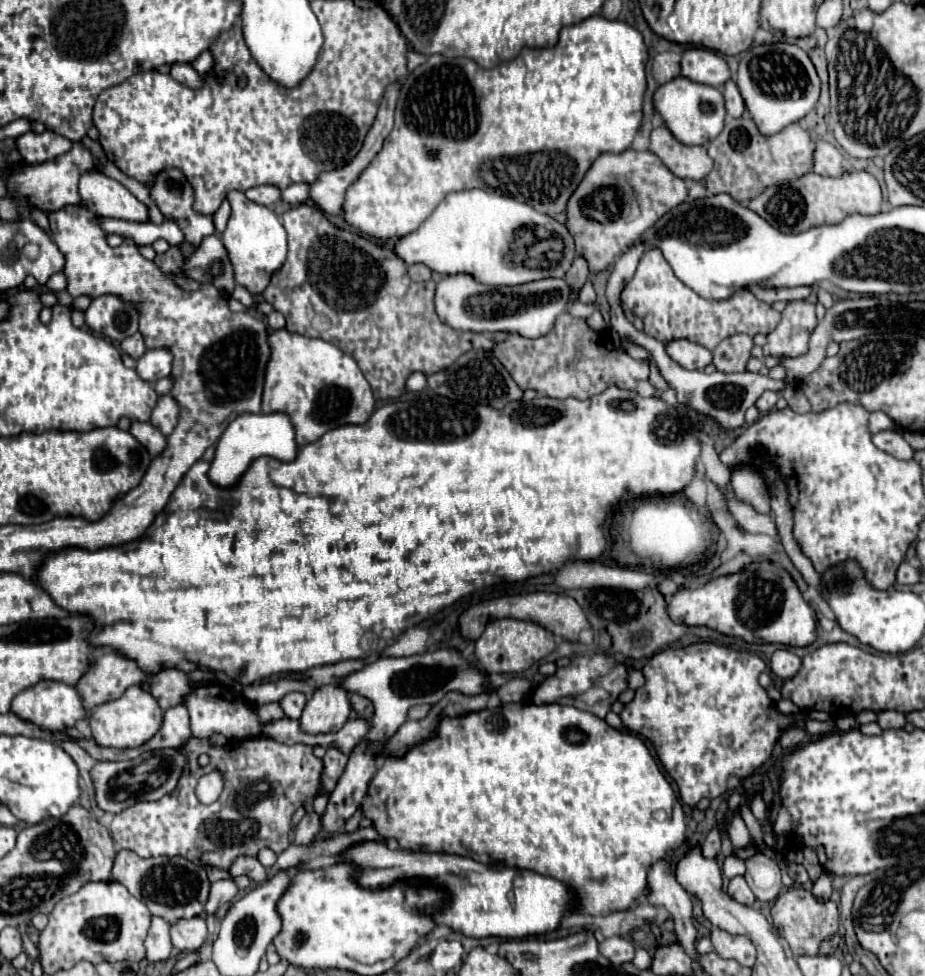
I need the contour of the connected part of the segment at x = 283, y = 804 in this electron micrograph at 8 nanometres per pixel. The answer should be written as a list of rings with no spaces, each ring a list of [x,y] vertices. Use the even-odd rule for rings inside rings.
[[[190,738],[188,744],[182,748],[188,768],[184,768],[184,776],[180,778],[180,784],[164,798],[156,802],[138,802],[124,812],[116,814],[112,824],[110,824],[110,834],[114,842],[124,848],[132,850],[142,858],[152,858],[152,856],[186,856],[194,864],[210,864],[220,870],[228,870],[232,860],[236,856],[256,856],[260,848],[272,848],[276,854],[284,852],[290,844],[290,820],[292,814],[304,804],[306,798],[314,798],[316,792],[320,792],[320,776],[322,776],[322,760],[312,754],[312,746],[308,744],[280,744],[272,738],[252,738],[252,740],[240,740],[230,746],[212,746],[208,740],[198,740]],[[208,754],[210,764],[206,768],[198,766],[198,756]],[[218,770],[224,778],[224,790],[220,798],[204,806],[194,794],[196,782],[200,776]]]

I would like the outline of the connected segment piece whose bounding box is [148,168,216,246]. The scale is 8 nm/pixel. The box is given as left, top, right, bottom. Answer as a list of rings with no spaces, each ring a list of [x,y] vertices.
[[[164,168],[164,170],[160,170],[158,174],[154,174],[154,180],[148,184],[148,190],[150,190],[152,202],[160,208],[164,218],[166,220],[174,220],[180,226],[186,242],[190,242],[192,246],[198,246],[206,236],[216,232],[212,214],[206,216],[206,214],[200,214],[200,212],[196,212],[192,208],[192,204],[194,204],[194,188],[190,186],[190,182],[186,180],[182,170],[178,170],[178,168]]]

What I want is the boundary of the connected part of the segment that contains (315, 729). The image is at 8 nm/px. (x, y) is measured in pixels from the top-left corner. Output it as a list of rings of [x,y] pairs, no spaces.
[[[338,684],[322,686],[308,700],[300,718],[300,730],[306,734],[338,732],[346,724],[350,710],[348,692],[344,688]]]

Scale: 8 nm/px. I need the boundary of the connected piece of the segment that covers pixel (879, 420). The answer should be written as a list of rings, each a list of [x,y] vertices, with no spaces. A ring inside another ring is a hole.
[[[872,412],[870,414],[870,432],[882,432],[882,430],[890,430],[894,426],[894,422],[884,414],[884,412]]]

